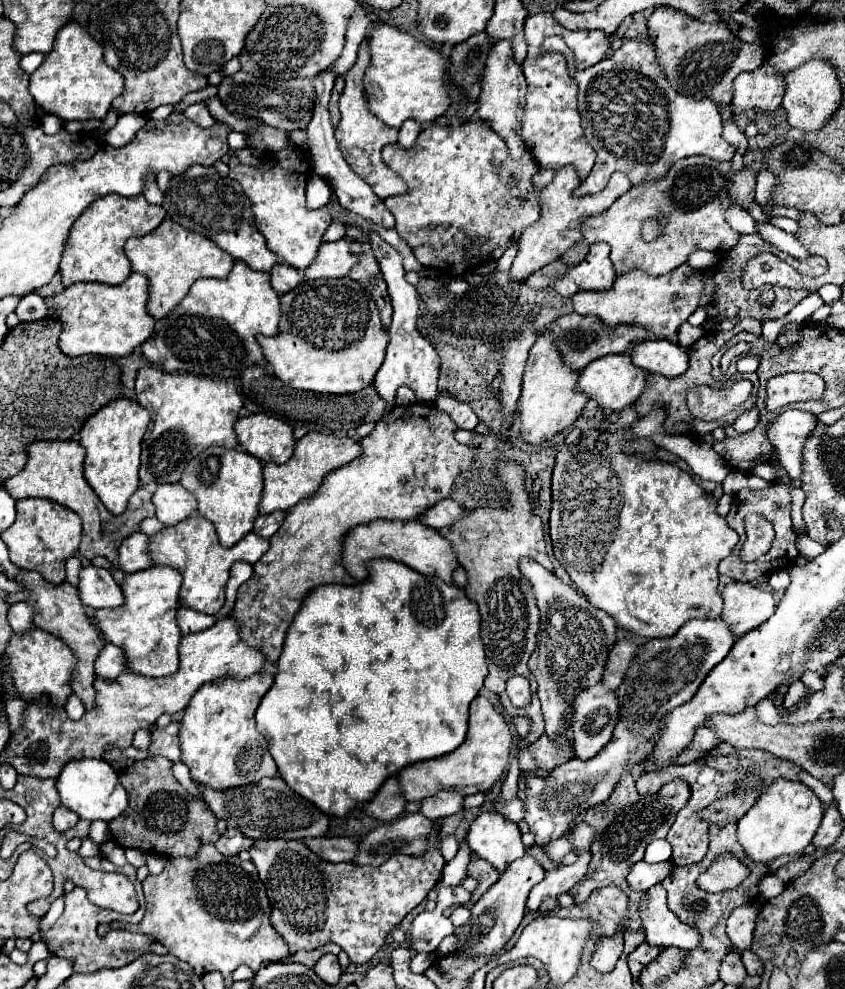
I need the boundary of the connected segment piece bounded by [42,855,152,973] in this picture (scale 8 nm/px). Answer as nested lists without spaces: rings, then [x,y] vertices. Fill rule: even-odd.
[[[100,855],[86,857],[84,863],[88,867],[92,867],[92,869],[120,871],[120,873],[124,873],[134,883],[134,887],[138,891],[140,909],[136,913],[132,913],[132,915],[122,915],[122,913],[116,913],[116,911],[110,911],[110,909],[100,909],[100,907],[94,907],[86,899],[86,891],[84,889],[74,887],[70,893],[64,895],[64,913],[62,913],[62,917],[46,933],[42,933],[42,941],[46,941],[46,945],[48,945],[48,949],[50,949],[52,955],[72,959],[76,973],[94,973],[94,971],[104,969],[104,967],[116,969],[116,967],[122,967],[122,965],[130,963],[132,959],[144,955],[146,949],[148,949],[148,945],[152,943],[152,937],[142,937],[142,935],[128,933],[128,931],[110,931],[106,937],[100,939],[96,935],[96,927],[100,923],[110,923],[110,921],[140,921],[142,915],[144,915],[144,911],[146,911],[146,901],[144,901],[144,895],[142,895],[142,883],[136,879],[136,867],[132,867],[132,865],[124,865],[122,869],[118,869],[106,857],[100,857]]]

